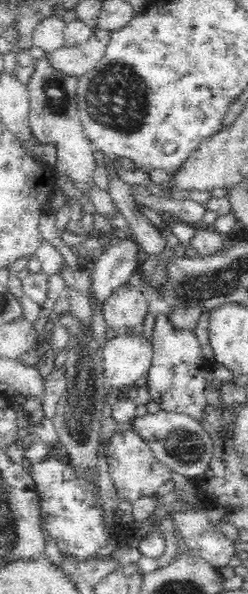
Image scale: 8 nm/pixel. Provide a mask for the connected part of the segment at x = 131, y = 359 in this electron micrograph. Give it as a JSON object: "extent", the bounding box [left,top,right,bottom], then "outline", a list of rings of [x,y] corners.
{"extent":[104,334,152,391],"outline":[[[142,334],[111,339],[104,351],[107,384],[120,391],[135,386],[151,373],[152,357],[152,344]]]}

